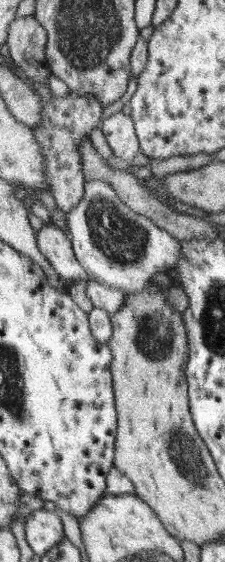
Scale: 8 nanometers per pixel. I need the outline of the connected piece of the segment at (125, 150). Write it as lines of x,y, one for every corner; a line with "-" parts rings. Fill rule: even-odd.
116,112
107,117
101,129
113,156
133,163
141,153
141,144
135,131
135,121
130,115

